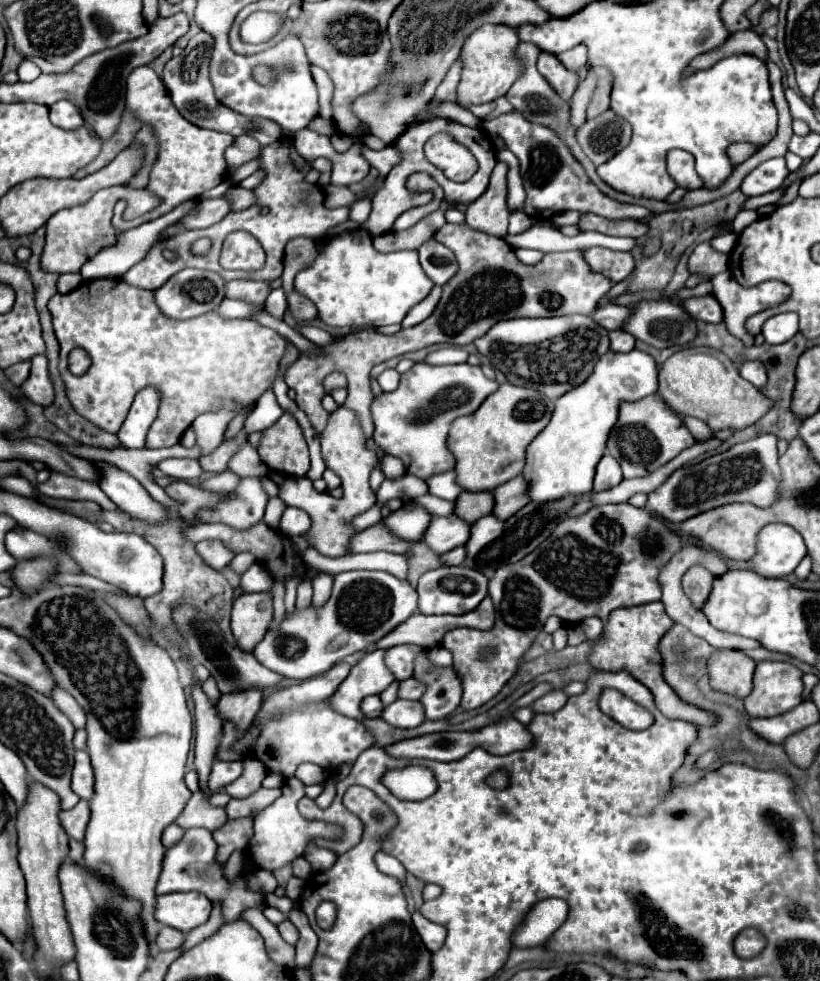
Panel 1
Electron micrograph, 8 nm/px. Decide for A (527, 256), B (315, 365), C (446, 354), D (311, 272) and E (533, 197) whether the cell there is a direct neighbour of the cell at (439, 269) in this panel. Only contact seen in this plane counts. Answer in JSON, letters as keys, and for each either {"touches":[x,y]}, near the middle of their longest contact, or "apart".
{"A":"apart","B":{"touches":[451,252]},"C":"apart","D":{"touches":[423,269]},"E":"apart"}

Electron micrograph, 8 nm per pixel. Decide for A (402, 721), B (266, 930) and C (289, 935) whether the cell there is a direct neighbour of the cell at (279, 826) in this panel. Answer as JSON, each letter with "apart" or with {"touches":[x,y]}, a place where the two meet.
{"A":"apart","B":"apart","C":"apart"}

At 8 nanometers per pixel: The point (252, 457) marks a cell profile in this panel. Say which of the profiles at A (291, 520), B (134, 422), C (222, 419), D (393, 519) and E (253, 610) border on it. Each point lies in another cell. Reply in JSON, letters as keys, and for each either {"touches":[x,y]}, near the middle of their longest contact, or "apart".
{"A":"apart","B":"apart","C":"apart","D":"apart","E":"apart"}

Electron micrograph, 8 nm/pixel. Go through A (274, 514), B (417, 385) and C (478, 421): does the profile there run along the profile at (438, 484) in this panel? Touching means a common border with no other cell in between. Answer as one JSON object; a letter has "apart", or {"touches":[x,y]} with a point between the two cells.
{"A":"apart","B":{"touches":[439,472]},"C":{"touches":[455,480]}}

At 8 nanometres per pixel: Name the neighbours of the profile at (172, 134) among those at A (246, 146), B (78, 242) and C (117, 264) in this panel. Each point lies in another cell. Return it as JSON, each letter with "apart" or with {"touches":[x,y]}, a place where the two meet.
{"A":{"touches":[224,154]},"B":{"touches":[112,214]},"C":{"touches":[158,216]}}

